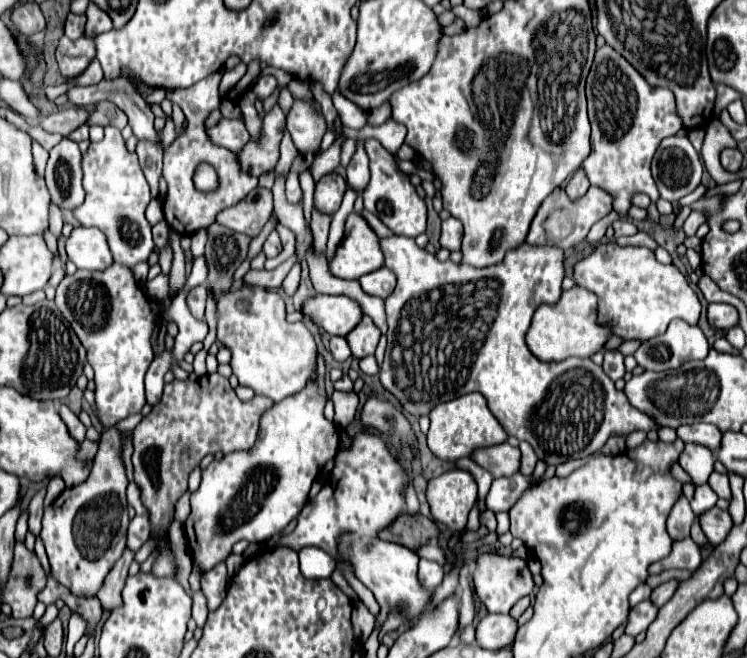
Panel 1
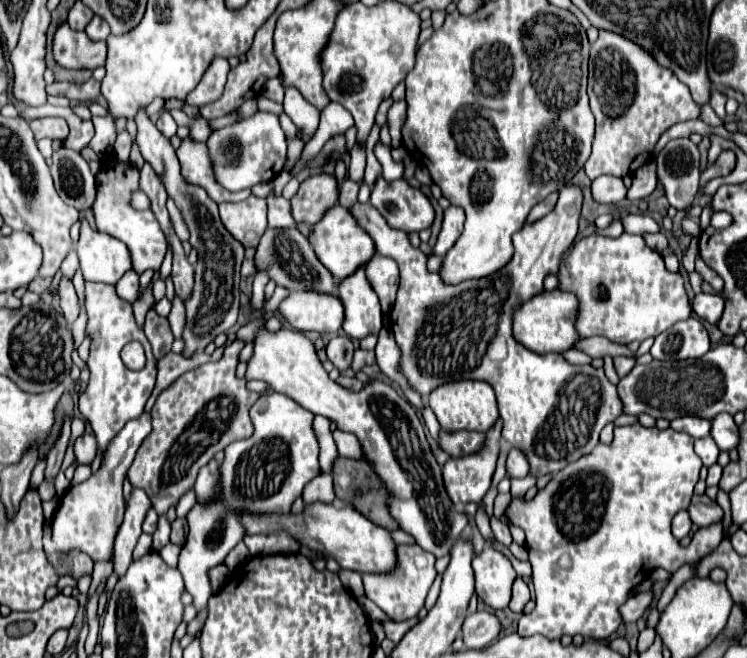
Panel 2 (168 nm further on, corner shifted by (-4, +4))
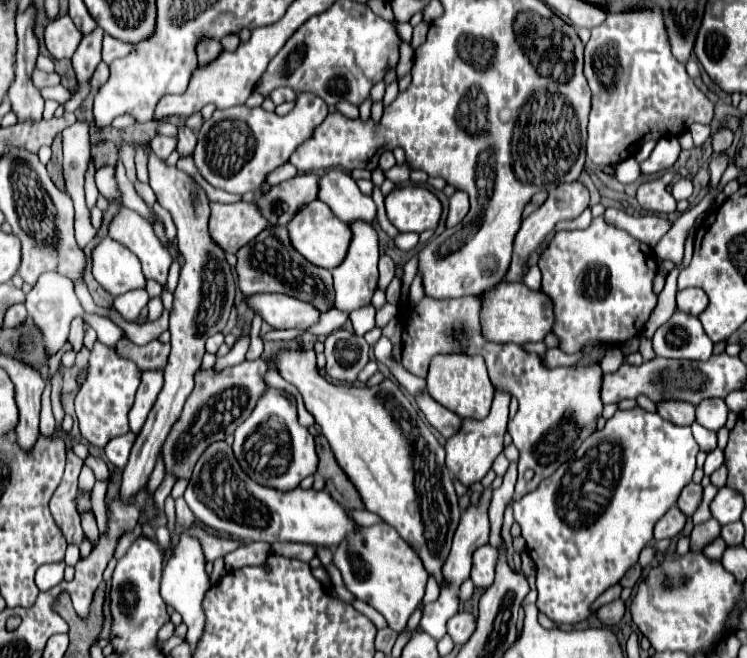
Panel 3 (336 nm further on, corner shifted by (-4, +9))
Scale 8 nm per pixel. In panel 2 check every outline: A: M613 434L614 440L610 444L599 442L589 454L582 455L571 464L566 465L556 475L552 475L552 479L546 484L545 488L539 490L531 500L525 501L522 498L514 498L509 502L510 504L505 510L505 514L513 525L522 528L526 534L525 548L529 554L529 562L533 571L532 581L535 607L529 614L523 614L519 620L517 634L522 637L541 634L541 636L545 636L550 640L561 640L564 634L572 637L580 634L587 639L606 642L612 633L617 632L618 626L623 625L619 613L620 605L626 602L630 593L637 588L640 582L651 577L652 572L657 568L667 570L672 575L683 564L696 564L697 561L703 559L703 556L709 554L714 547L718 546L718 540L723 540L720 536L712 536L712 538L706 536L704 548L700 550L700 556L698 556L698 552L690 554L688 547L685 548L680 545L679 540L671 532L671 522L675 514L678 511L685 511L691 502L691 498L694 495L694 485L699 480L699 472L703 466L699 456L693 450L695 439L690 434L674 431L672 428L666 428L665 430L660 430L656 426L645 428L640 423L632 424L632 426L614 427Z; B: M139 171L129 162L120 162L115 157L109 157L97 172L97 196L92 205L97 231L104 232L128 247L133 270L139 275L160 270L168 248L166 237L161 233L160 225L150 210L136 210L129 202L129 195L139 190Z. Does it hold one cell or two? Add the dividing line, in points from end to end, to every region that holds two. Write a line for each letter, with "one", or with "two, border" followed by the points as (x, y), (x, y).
A: one
B: one

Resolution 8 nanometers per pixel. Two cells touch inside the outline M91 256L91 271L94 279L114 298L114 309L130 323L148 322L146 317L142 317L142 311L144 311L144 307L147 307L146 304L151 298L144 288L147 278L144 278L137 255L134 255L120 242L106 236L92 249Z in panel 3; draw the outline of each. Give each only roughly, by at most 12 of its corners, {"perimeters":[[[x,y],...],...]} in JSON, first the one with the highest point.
{"perimeters":[[[110,236],[92,249],[112,297],[145,287],[137,255]],[[145,288],[113,297],[113,307],[130,323],[146,323],[151,299]]]}

